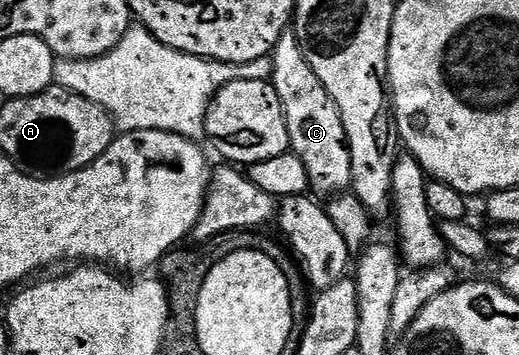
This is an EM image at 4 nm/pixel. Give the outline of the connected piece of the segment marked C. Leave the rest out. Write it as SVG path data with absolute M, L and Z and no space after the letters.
M295 32L283 33L270 56L272 58L270 80L274 91L278 91L278 99L286 115L288 147L291 153L302 159L311 192L321 193L316 195L324 199L345 192L352 183L352 160L348 150L346 127L342 127L342 115L330 91L326 91L322 79L314 75L314 67L306 63L306 55L302 55L302 47Z

